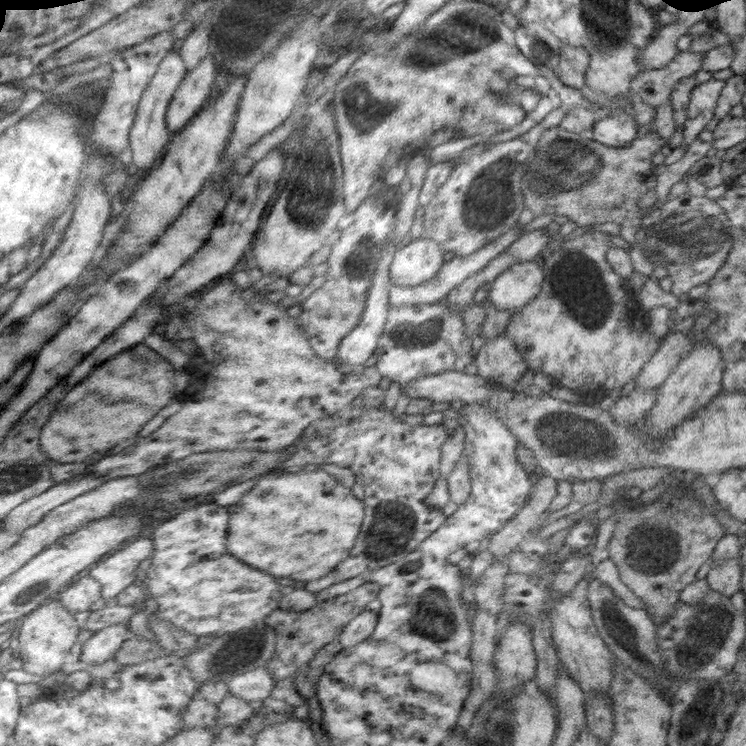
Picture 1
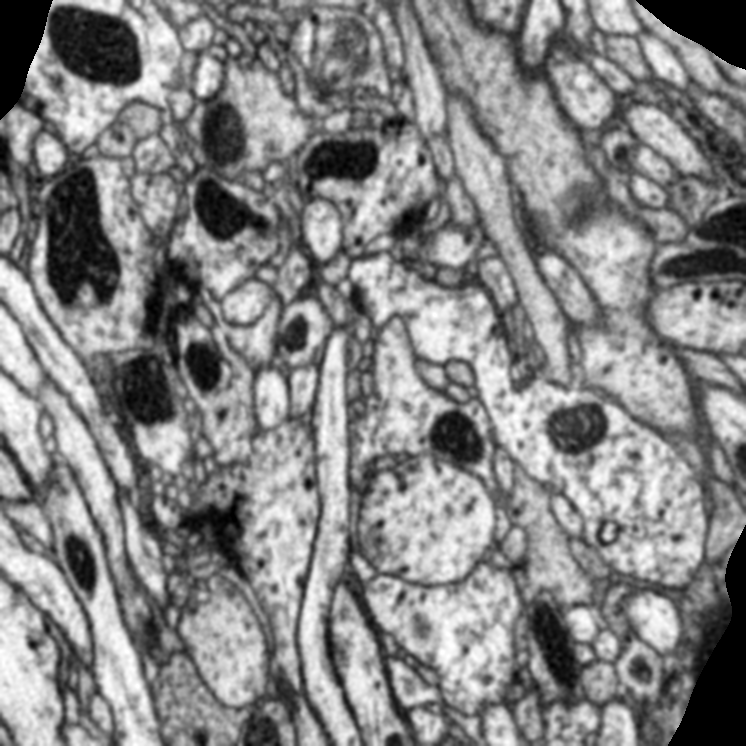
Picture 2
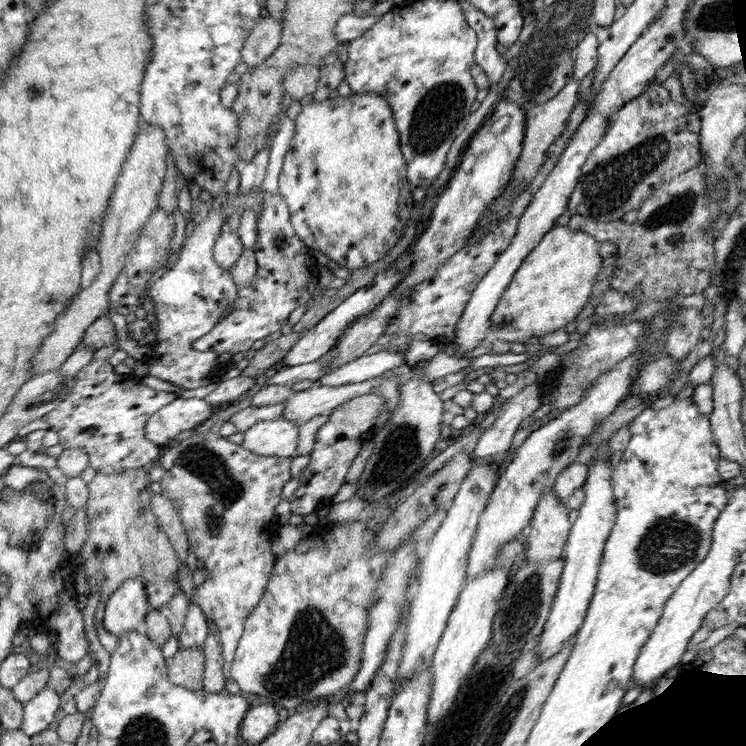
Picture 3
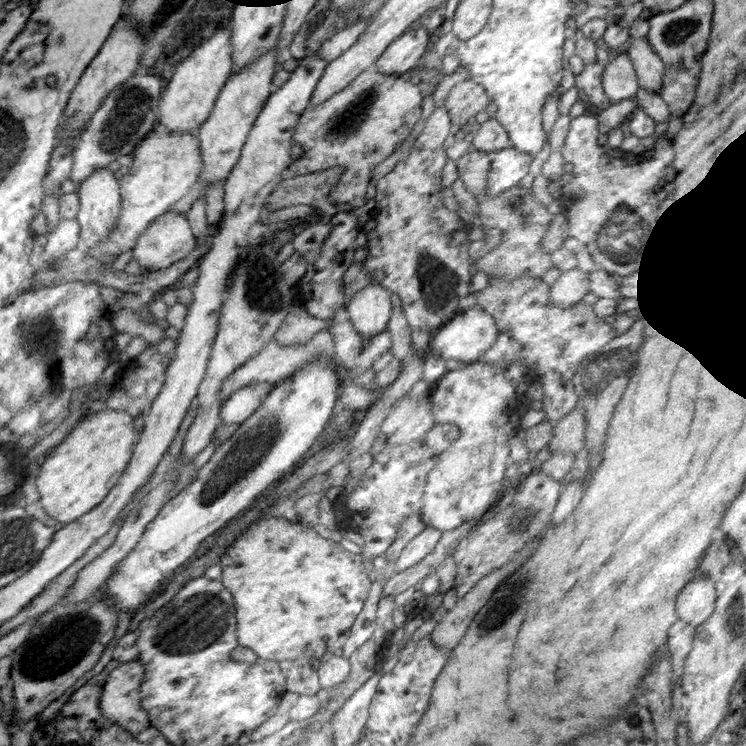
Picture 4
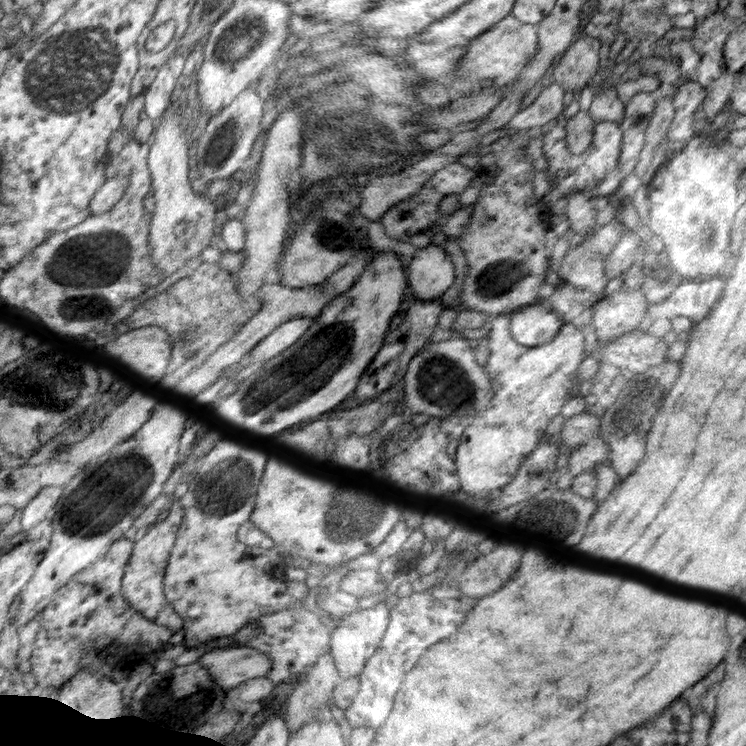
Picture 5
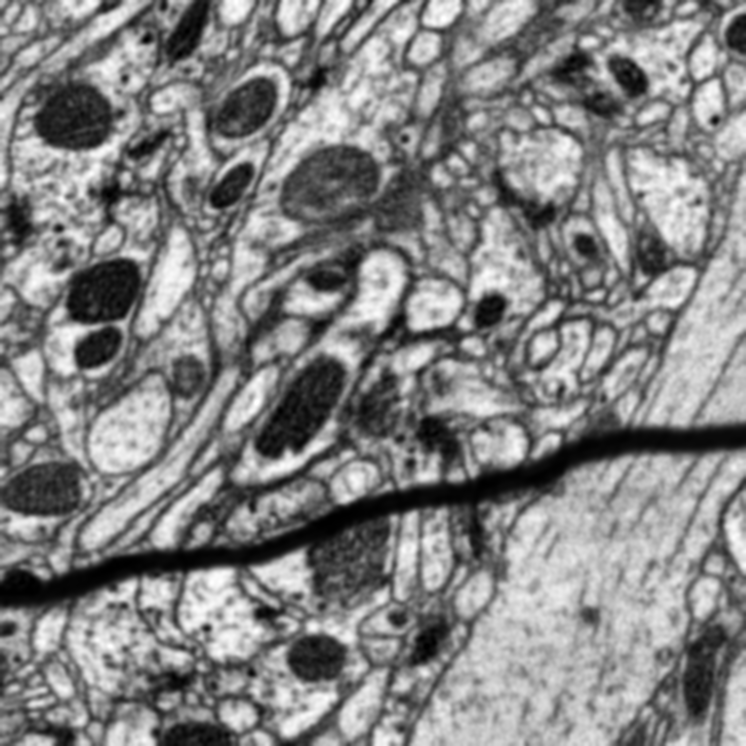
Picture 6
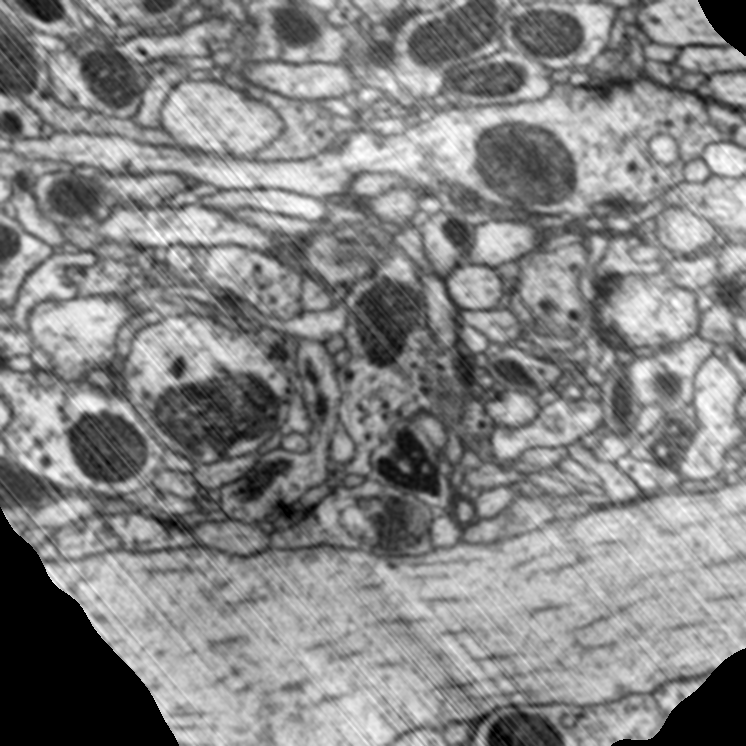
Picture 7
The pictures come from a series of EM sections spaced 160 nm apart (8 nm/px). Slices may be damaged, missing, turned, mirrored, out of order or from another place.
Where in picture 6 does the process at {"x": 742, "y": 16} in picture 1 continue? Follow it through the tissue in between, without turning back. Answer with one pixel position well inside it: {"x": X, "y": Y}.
{"x": 739, "y": 83}

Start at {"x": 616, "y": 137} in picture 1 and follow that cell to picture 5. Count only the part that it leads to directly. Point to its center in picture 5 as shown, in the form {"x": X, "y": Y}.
{"x": 568, "y": 171}

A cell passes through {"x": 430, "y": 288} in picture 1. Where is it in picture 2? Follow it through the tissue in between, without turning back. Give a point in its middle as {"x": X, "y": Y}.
{"x": 258, "y": 343}

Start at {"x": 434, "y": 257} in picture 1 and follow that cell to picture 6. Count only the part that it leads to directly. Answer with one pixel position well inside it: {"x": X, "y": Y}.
{"x": 437, "y": 303}

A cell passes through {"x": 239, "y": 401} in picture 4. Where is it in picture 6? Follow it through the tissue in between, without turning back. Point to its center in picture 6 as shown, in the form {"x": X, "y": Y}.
{"x": 256, "y": 393}

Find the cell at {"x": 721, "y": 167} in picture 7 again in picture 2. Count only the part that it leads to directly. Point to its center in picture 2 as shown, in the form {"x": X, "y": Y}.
{"x": 49, "y": 150}

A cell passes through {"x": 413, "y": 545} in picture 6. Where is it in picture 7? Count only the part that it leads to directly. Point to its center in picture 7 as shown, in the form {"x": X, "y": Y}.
{"x": 210, "y": 477}

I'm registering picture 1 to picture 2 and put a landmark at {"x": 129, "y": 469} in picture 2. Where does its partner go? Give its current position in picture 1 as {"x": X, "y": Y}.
{"x": 234, "y": 248}

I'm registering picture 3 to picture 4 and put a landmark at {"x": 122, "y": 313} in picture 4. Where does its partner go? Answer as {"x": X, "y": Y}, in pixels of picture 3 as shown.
{"x": 523, "y": 401}

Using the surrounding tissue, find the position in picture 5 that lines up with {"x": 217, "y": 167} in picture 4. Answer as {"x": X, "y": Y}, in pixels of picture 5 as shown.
{"x": 284, "y": 56}

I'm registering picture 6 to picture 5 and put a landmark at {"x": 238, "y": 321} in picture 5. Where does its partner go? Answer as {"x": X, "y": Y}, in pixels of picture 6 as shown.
{"x": 227, "y": 361}

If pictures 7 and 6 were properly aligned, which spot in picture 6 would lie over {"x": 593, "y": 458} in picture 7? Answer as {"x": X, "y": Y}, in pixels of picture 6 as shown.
{"x": 621, "y": 328}

